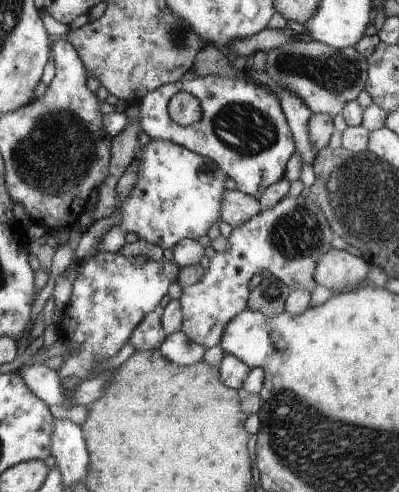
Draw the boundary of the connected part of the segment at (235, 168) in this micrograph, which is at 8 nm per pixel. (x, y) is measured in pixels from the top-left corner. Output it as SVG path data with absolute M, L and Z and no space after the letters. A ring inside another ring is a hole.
M207 75L204 77L194 77L192 80L176 81L167 85L159 86L158 89L148 93L144 98L140 98L138 104L140 128L150 138L150 140L168 140L176 146L182 146L186 150L191 150L206 158L212 159L223 170L226 177L234 180L236 189L244 194L260 198L260 194L266 190L267 186L277 182L284 175L284 164L292 156L292 140L290 131L284 120L283 110L280 110L278 98L274 92L270 92L264 85L256 86L252 82L246 82L242 78L224 78L224 76ZM176 92L188 92L196 98L200 107L200 119L188 126L176 125L170 120L166 111L168 100Z

